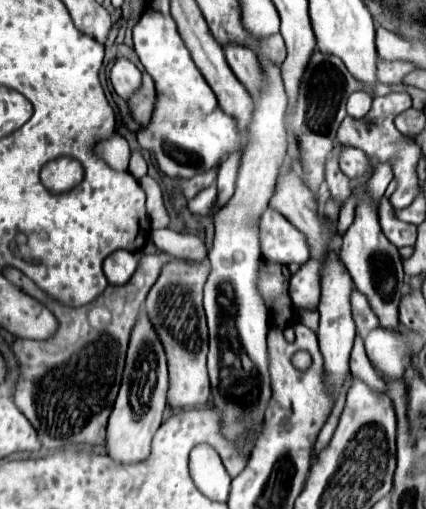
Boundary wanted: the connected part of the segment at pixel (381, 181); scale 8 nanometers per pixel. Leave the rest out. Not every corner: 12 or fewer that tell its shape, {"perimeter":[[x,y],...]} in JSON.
{"perimeter":[[390,162],[378,164],[370,182],[368,192],[378,204],[390,184],[392,166]]}

